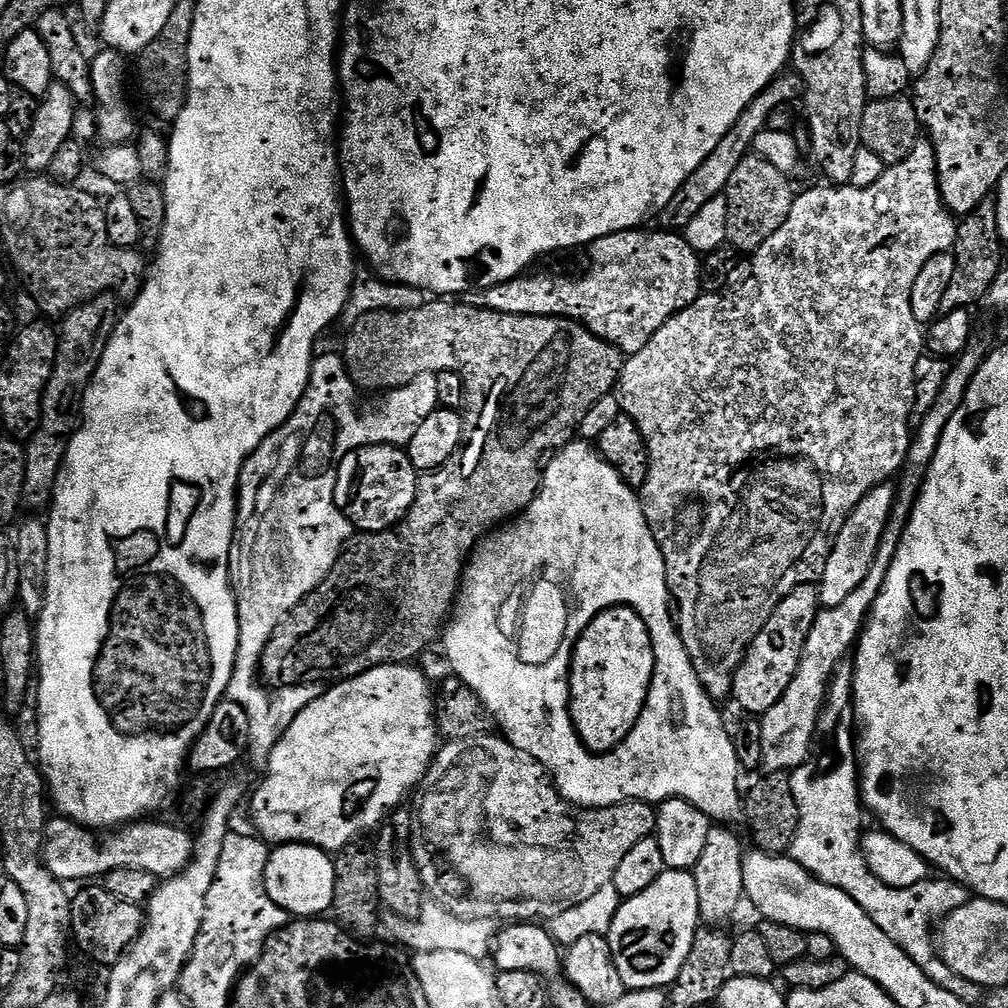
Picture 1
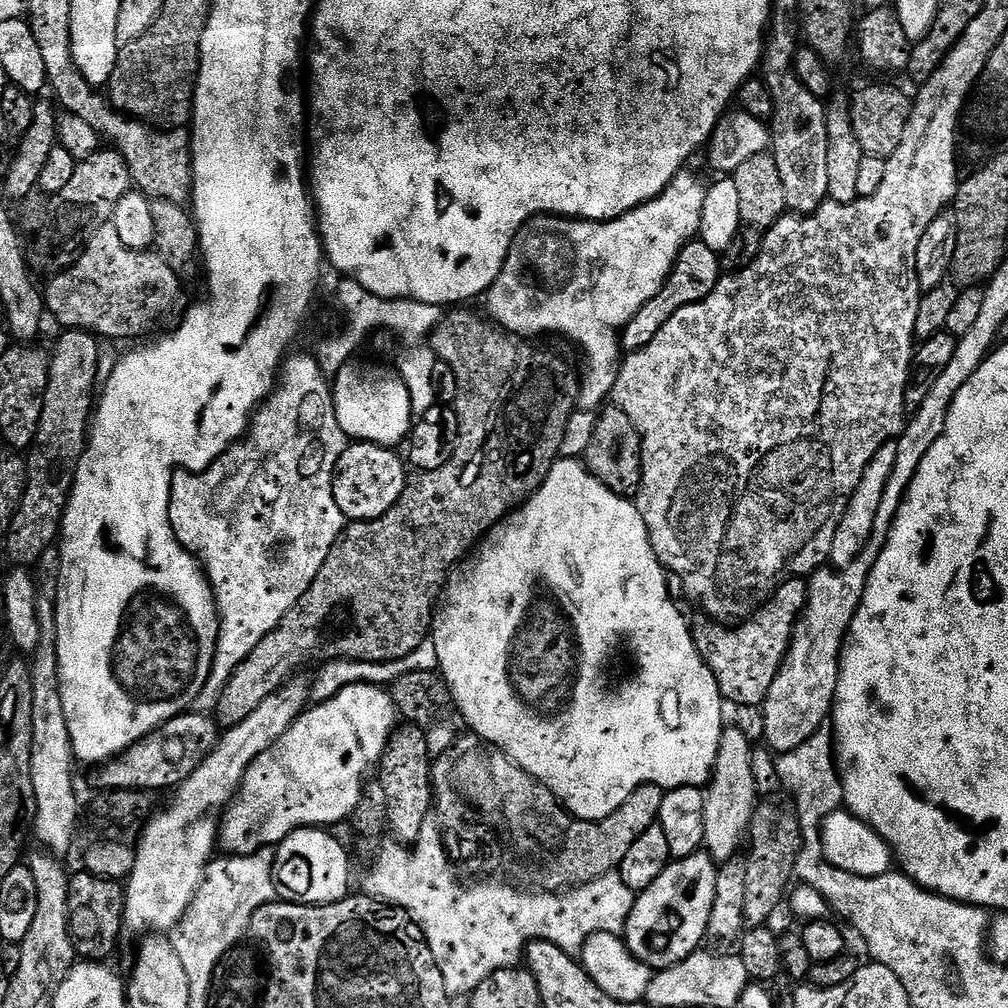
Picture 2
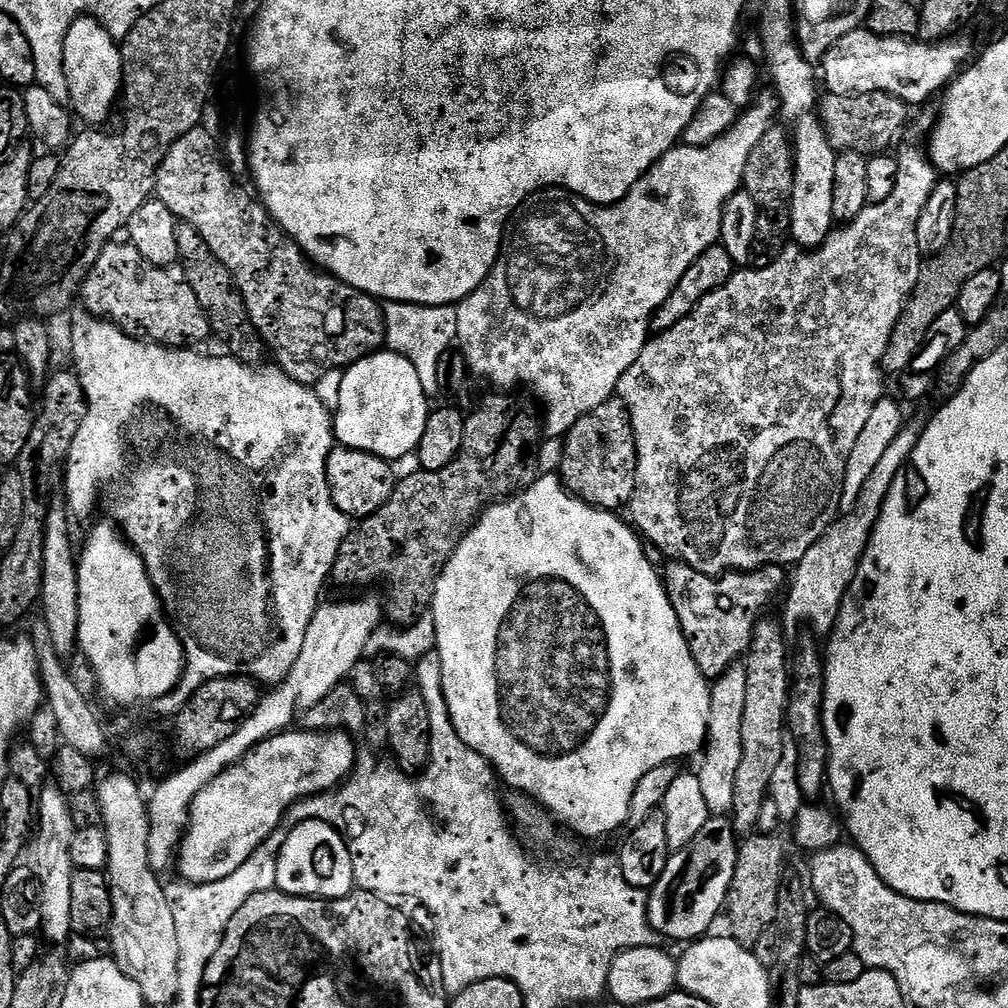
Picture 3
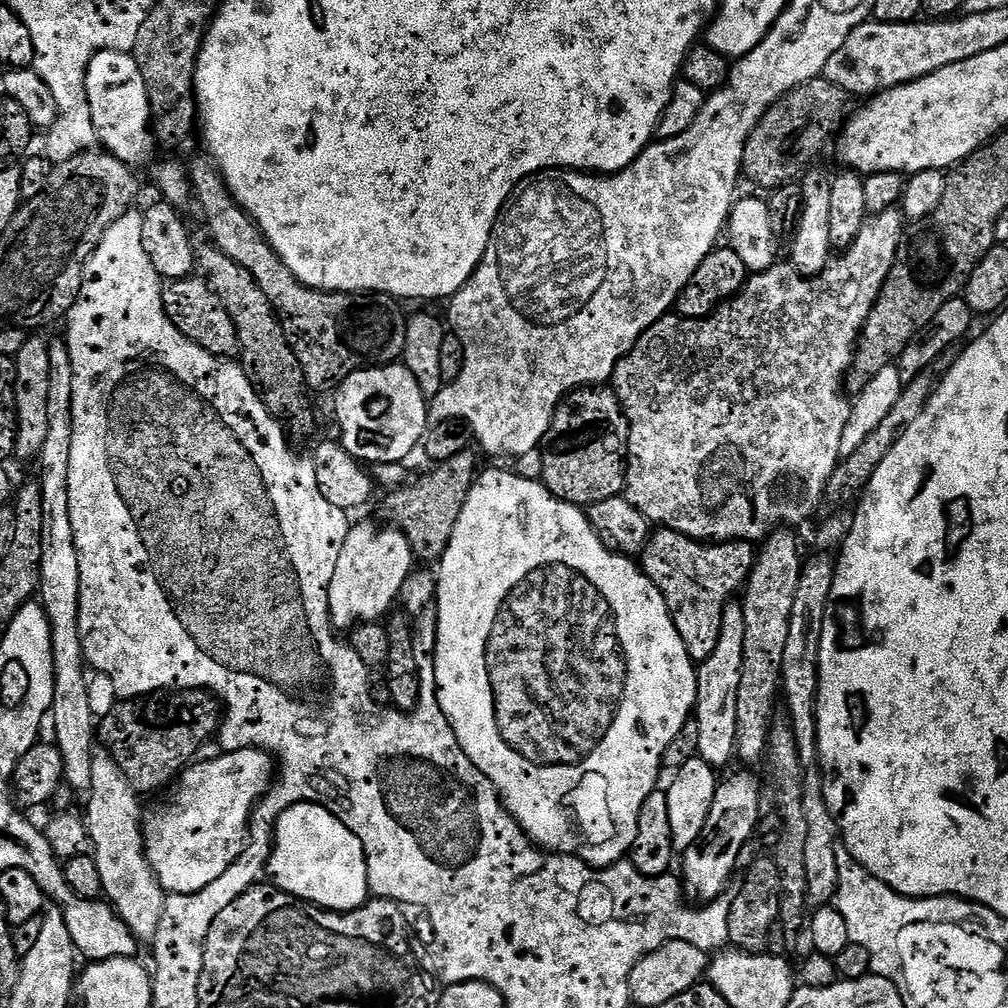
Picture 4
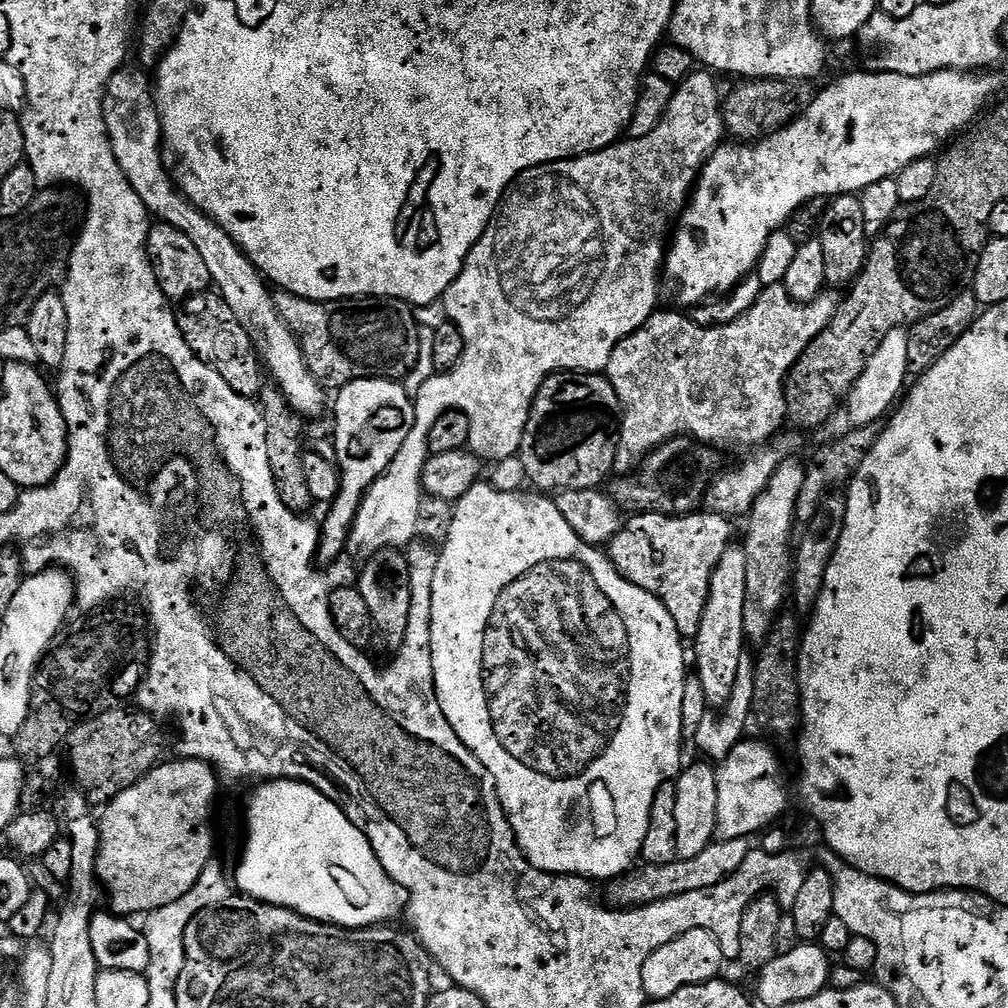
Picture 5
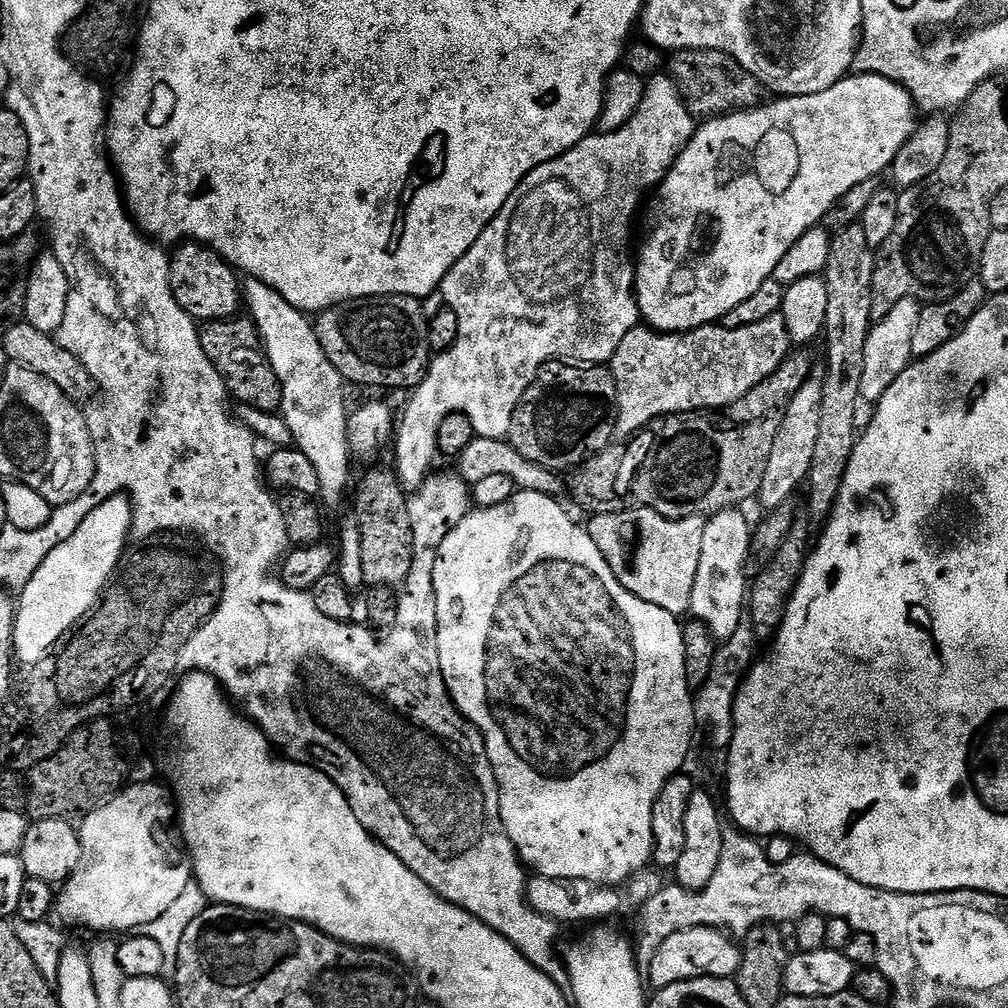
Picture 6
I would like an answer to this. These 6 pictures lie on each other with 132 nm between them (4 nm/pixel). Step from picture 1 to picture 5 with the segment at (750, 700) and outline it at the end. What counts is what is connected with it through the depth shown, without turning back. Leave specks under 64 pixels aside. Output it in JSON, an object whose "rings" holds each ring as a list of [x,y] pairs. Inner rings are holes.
{"rings":[[[697,510],[688,513],[686,516],[666,516],[663,512],[642,512],[623,521],[623,528],[607,543],[606,555],[608,559],[612,561],[612,565],[615,566],[630,583],[634,586],[638,586],[642,590],[646,590],[650,594],[654,594],[663,602],[666,606],[666,610],[670,610],[670,614],[674,618],[674,626],[678,626],[681,637],[695,638],[698,634],[698,630],[702,626],[702,614],[706,610],[706,598],[710,594],[710,578],[714,574],[718,562],[722,562],[722,554],[726,554],[726,550],[733,547],[734,544],[734,540],[732,540],[732,524],[733,521],[729,519],[729,517],[722,516],[720,513],[711,510]]]}

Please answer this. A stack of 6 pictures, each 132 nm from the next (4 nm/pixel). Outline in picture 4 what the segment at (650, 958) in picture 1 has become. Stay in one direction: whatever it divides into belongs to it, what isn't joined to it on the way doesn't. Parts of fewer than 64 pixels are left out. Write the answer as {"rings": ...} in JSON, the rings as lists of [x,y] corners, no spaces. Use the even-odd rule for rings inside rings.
{"rings":[[[740,770],[737,776],[732,776],[728,781],[721,783],[714,794],[714,802],[710,806],[710,814],[706,818],[706,826],[702,834],[685,852],[684,872],[682,871],[682,884],[697,896],[697,901],[707,902],[717,900],[725,895],[728,879],[740,860],[740,851],[744,843],[751,838],[752,832],[757,831],[762,815],[760,808],[760,784],[751,776],[751,771]]]}

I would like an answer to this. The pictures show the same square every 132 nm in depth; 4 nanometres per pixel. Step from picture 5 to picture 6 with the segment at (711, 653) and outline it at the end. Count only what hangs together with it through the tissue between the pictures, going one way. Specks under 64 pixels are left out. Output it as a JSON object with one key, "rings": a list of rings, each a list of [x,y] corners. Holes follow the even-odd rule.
{"rings":[[[727,508],[707,517],[702,534],[702,558],[698,575],[694,578],[691,615],[701,620],[710,630],[713,640],[728,640],[738,629],[739,620],[746,612],[746,580],[744,567],[750,561],[753,529],[743,511]]]}

